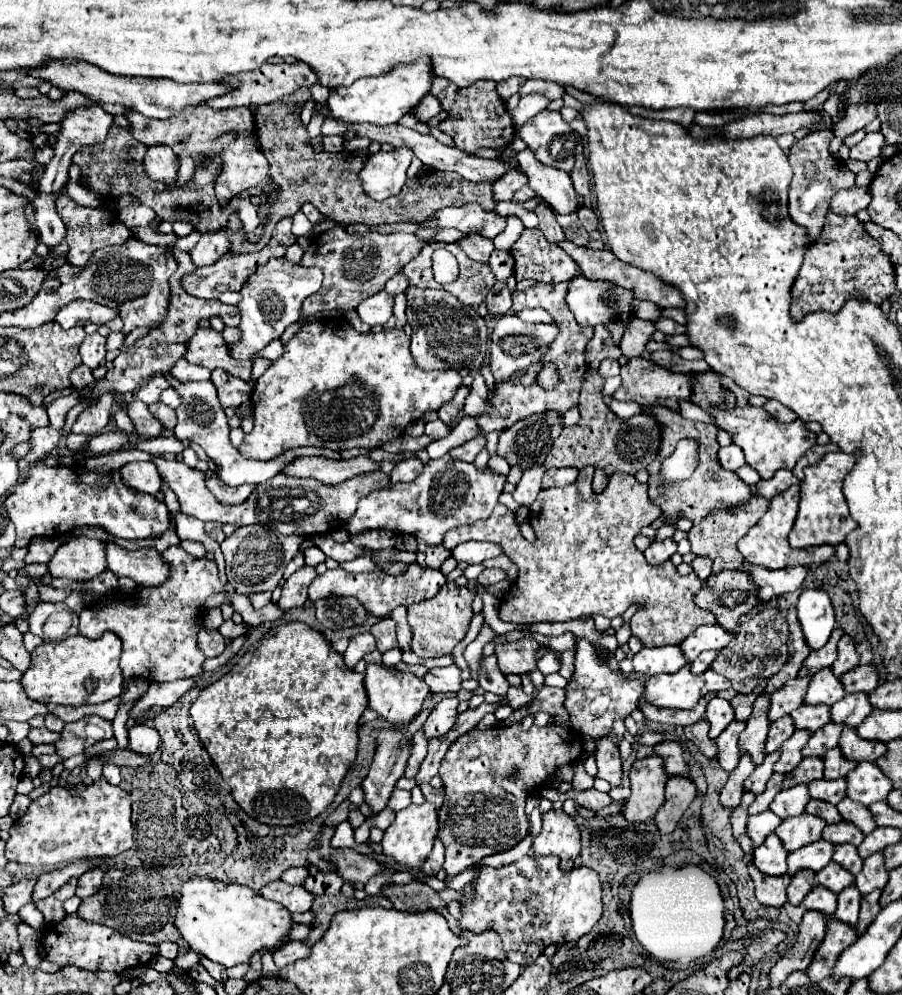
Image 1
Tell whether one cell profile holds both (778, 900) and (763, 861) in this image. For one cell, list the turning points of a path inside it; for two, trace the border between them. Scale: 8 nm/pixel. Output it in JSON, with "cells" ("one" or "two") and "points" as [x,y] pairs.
{"cells":"two","points":[[749,861],[751,861],[754,864],[754,867],[756,867],[758,871],[761,871],[766,875],[781,877],[782,875],[787,874]]}

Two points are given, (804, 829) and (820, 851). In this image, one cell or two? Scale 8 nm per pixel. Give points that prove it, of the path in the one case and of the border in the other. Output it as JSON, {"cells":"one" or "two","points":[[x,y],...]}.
{"cells":"two","points":[[789,852],[796,851],[796,849],[804,848],[806,845],[811,845],[812,843],[819,841],[821,838]]}

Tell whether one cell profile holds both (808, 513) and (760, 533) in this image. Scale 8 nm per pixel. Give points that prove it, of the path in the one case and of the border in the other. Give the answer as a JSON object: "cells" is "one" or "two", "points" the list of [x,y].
{"cells":"two","points":[[799,485],[799,509],[793,529],[790,531],[789,534],[789,544],[796,549],[805,549],[808,547],[820,546],[825,544],[835,546]]}

